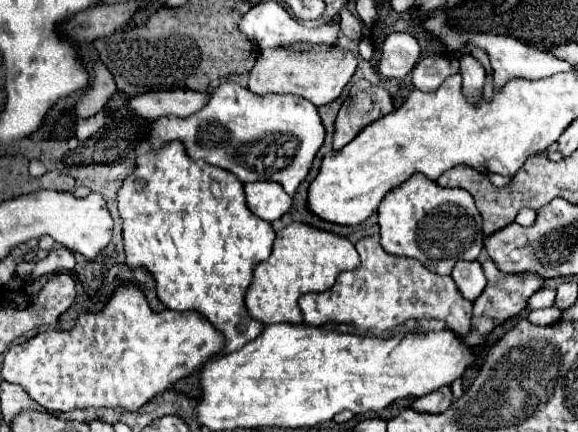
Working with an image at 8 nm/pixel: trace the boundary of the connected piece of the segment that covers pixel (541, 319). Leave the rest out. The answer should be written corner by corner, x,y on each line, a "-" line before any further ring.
547,308
547,310
533,310
529,314
529,322
535,326
549,326
557,320
557,316
561,314
559,308

